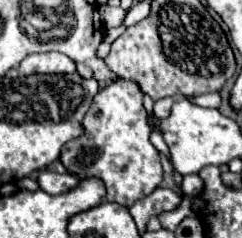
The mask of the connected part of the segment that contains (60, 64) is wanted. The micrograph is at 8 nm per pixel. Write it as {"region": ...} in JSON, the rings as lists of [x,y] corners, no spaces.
{"region":[[[44,52],[44,54],[30,54],[18,68],[18,76],[32,76],[32,74],[68,74],[76,72],[76,64],[60,54],[60,52]]]}

